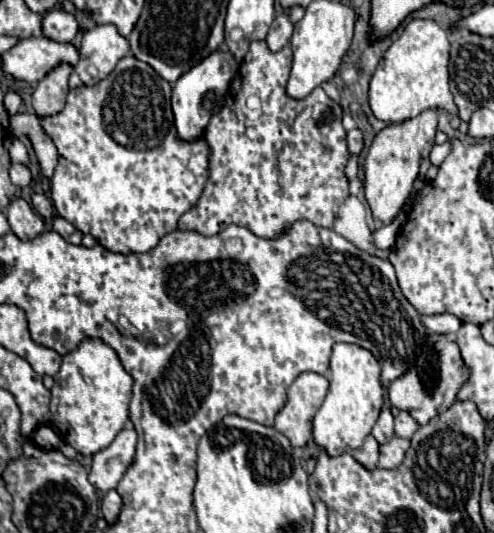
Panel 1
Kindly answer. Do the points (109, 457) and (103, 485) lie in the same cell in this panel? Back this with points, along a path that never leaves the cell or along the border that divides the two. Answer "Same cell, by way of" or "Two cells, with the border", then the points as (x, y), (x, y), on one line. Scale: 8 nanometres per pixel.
Same cell, by way of (100, 468)

